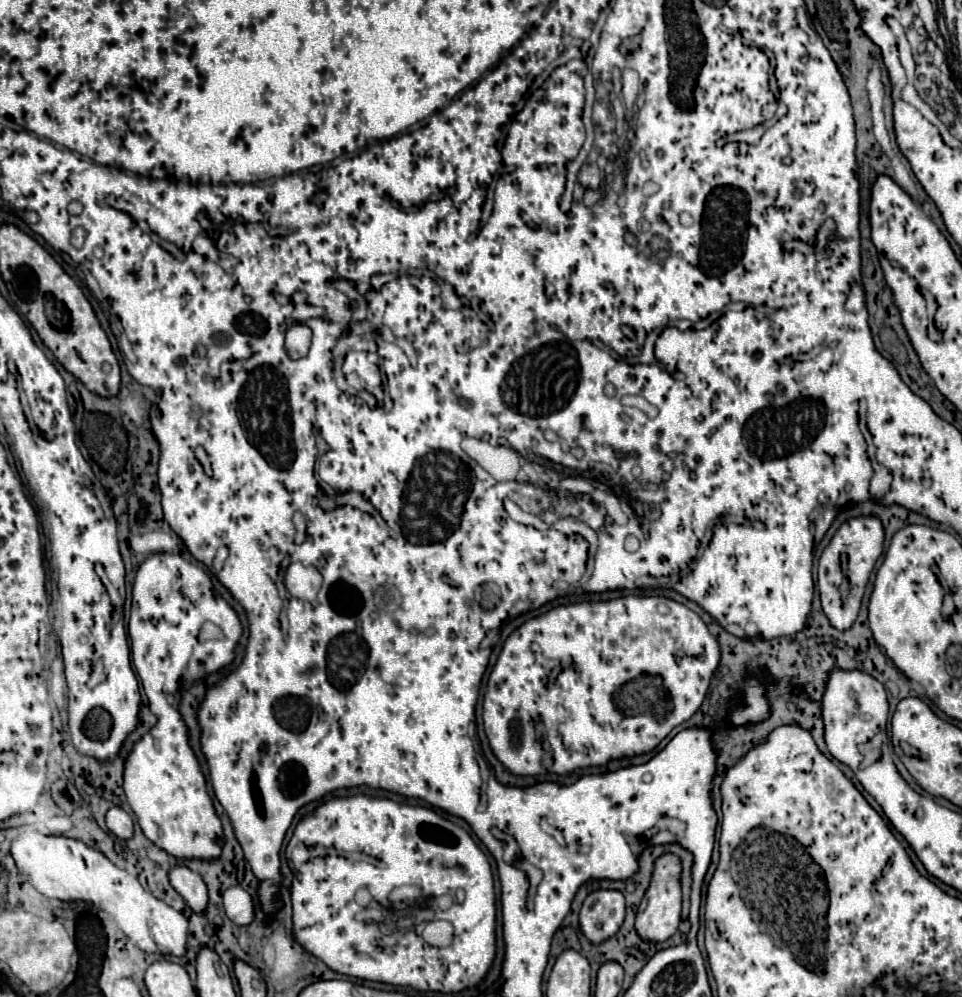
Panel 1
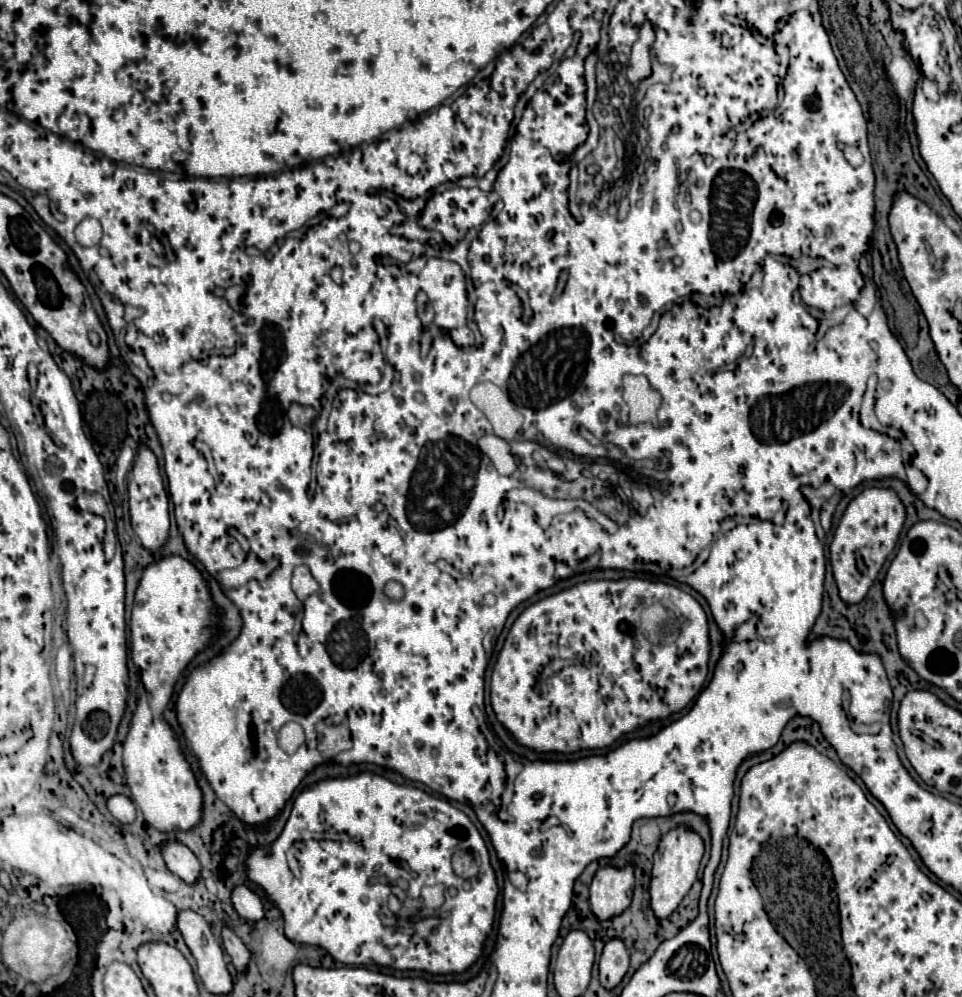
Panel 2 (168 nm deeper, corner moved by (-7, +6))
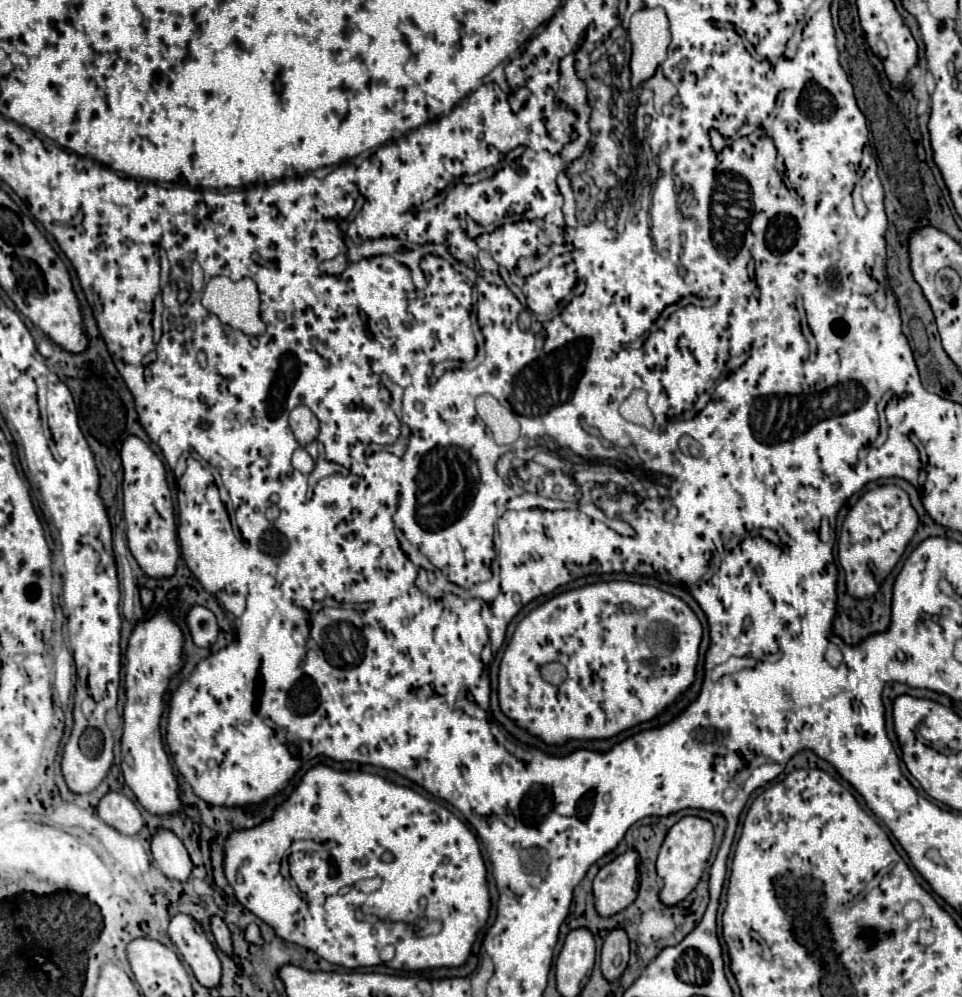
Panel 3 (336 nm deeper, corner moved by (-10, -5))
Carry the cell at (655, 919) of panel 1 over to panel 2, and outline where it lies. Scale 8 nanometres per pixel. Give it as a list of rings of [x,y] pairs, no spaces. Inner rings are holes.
[[[685,827],[669,831],[659,841],[659,847],[653,857],[653,879],[651,879],[651,889],[649,889],[649,893],[651,893],[649,903],[651,903],[651,909],[657,919],[669,917],[679,907],[683,897],[689,893],[693,881],[697,879],[697,869],[699,869],[703,851],[705,851],[705,847],[703,847],[701,837],[687,831]]]

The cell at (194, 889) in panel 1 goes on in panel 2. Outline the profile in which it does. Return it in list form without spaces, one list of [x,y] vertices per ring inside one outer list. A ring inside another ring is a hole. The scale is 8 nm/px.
[[[165,843],[163,847],[163,859],[167,863],[167,869],[181,877],[185,883],[197,883],[201,877],[201,863],[193,855],[191,849],[187,849],[181,843]]]

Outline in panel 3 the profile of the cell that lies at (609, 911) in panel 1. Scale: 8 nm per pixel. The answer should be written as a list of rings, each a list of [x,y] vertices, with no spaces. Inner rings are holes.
[[[628,850],[602,866],[594,878],[594,900],[600,916],[608,918],[636,900],[638,864],[636,850]]]

